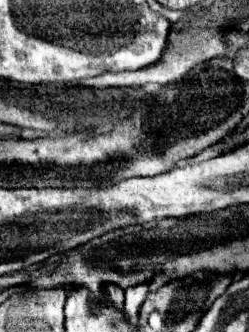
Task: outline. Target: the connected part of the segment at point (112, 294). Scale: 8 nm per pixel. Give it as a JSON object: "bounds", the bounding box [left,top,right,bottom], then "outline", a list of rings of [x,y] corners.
{"bounds":[104,284,124,310],"outline":[[[106,284],[104,292],[106,292],[104,300],[110,302],[116,310],[122,310],[122,306],[124,306],[124,290],[120,286],[116,286],[116,284]]]}

